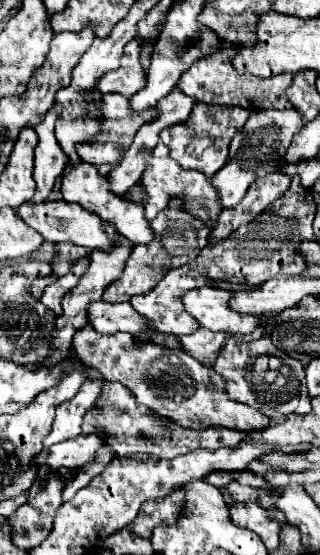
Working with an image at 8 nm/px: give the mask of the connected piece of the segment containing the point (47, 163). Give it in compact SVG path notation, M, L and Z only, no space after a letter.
M53 105L45 113L43 121L35 127L39 135L39 145L35 147L35 169L33 169L33 179L37 187L35 187L35 197L27 201L29 205L43 203L47 199L47 195L53 191L55 177L59 177L63 173L63 167L67 165L67 155L59 147L53 133L57 117L59 117L59 105Z

